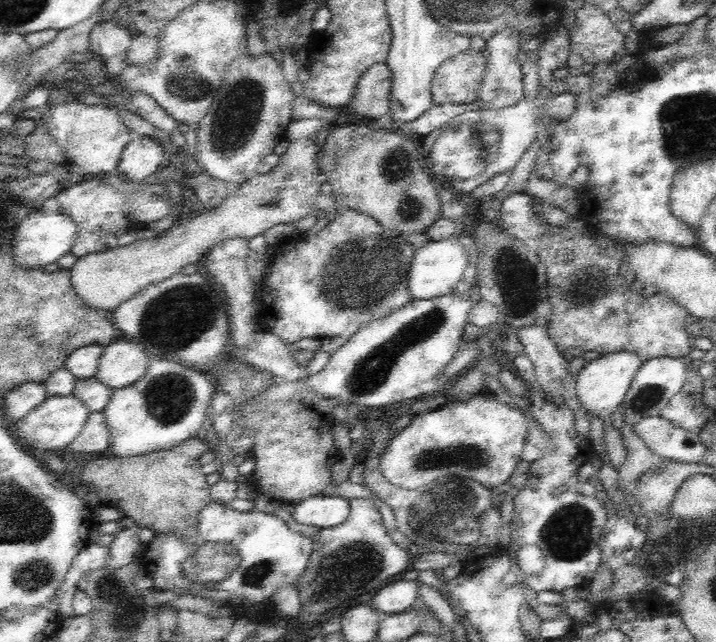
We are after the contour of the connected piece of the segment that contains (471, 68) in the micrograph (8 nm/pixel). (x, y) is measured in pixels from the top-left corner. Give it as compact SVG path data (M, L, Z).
M468 47L464 52L459 52L449 59L446 59L437 68L432 80L432 100L436 104L466 103L470 104L478 99L484 74L488 70L488 47L481 50L474 50Z

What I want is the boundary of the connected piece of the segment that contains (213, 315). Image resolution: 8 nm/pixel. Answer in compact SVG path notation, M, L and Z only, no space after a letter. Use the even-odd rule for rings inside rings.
M203 269L194 274L178 272L162 282L142 287L112 313L114 327L118 330L119 336L120 332L124 332L128 340L142 344L149 355L156 354L171 361L180 358L184 360L184 364L188 362L188 366L205 369L206 365L223 355L224 348L230 346L231 322L227 312L228 301L222 285L214 280L207 280L204 276Z

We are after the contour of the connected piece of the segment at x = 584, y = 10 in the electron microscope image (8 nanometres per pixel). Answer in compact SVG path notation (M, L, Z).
M584 3L577 10L576 20L569 31L572 44L569 51L582 56L585 62L590 62L590 64L612 61L616 53L624 50L625 34L614 28L608 14L594 4Z

